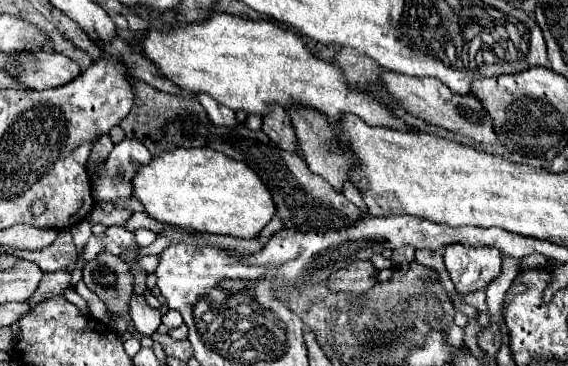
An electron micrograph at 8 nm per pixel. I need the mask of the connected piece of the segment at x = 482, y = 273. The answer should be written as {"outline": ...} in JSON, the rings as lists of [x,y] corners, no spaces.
{"outline":[[[446,245],[444,263],[458,293],[472,293],[486,287],[500,275],[500,251],[490,247]]]}

